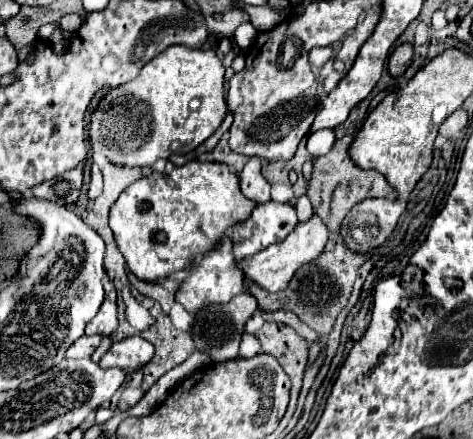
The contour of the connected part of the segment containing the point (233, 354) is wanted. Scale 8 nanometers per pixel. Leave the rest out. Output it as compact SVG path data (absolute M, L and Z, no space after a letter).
M241 292L227 304L209 304L195 314L195 322L191 328L191 336L195 340L195 348L199 352L207 352L211 362L227 362L239 356L239 344L245 334L245 324L251 314L257 310L257 302L247 292Z

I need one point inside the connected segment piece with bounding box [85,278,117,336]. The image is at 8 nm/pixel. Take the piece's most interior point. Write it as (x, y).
(105, 322)

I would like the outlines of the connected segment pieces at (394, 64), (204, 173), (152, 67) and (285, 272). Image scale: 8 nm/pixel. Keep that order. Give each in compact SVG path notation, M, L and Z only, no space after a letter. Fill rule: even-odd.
M399 44L391 56L389 56L389 74L391 76L401 76L413 58L413 46L411 44Z
M191 160L183 166L167 162L165 168L167 170L163 174L153 172L149 178L141 178L125 188L113 204L109 216L109 226L115 234L119 252L123 254L127 268L139 280L159 280L187 268L197 254L207 254L215 244L219 244L223 236L227 236L227 228L235 226L241 220L247 220L251 210L257 206L241 194L239 176L233 174L225 164Z
M171 46L165 48L155 60L147 62L139 76L119 88L111 88L99 102L97 110L89 118L89 142L91 152L103 154L109 158L115 166L151 166L155 160L163 158L167 160L171 154L185 154L195 150L199 144L203 144L223 122L227 114L227 102L225 102L225 78L223 78L223 64L215 50L211 48L187 48L187 46ZM131 102L145 102L149 106L149 114L139 114L135 110L129 110Z
M313 214L307 222L297 222L295 230L283 242L271 244L271 248L265 248L263 252L257 252L255 256L247 256L247 258L239 260L237 268L243 272L245 278L255 282L263 290L281 292L281 290L287 288L287 284L293 280L295 272L303 264L311 264L311 260L315 260L323 254L327 238L329 238L329 230L327 230L325 222L317 214Z

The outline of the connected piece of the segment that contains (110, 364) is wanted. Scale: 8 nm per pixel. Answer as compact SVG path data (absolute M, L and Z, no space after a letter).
M131 336L121 342L113 342L109 350L101 356L99 366L101 368L123 368L127 372L135 372L143 368L151 358L153 358L153 346L141 338L141 336Z

